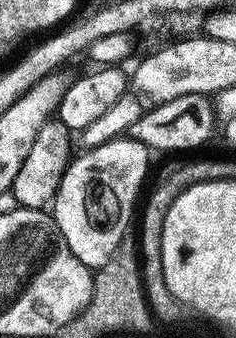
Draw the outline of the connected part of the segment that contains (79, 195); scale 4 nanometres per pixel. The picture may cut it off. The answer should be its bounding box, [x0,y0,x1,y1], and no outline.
[53,138,147,270]

